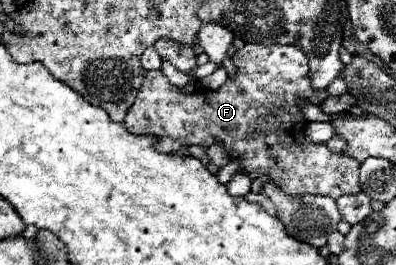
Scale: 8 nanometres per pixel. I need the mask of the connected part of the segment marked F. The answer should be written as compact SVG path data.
M250 43L244 45L244 49L236 51L234 63L240 69L240 73L234 79L228 79L218 91L196 91L192 95L182 93L182 89L174 87L162 71L148 71L144 75L144 83L138 89L138 97L134 105L128 109L124 127L134 135L154 135L158 137L158 151L162 153L174 153L180 151L180 147L200 145L208 149L214 143L220 143L224 151L230 155L230 159L237 159L240 163L240 171L248 171L252 179L258 179L262 175L268 177L270 183L278 185L286 195L328 195L332 199L338 199L342 195L358 193L360 181L358 181L358 169L360 163L356 159L350 159L348 155L332 153L326 143L314 143L306 135L308 121L302 117L302 101L310 101L314 105L322 105L322 101L328 97L324 91L314 91L310 83L310 67L306 55L296 45L258 45Z

